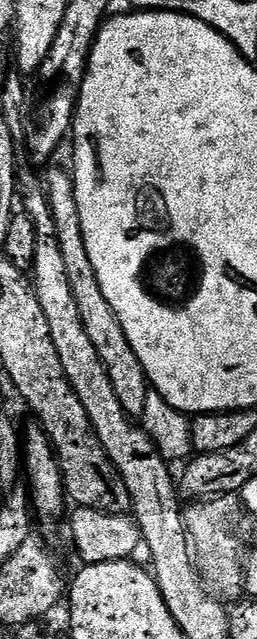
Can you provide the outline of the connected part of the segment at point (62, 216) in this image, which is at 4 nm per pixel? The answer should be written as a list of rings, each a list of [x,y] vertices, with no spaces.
[[[60,168],[50,169],[43,182],[58,234],[58,246],[62,246],[62,258],[66,262],[66,278],[70,278],[70,290],[74,290],[74,302],[82,314],[86,334],[90,334],[90,342],[94,342],[94,350],[98,350],[106,374],[110,374],[118,402],[122,402],[129,416],[140,418],[150,391],[148,376],[142,362],[138,362],[138,354],[134,354],[134,346],[130,346],[130,338],[126,338],[126,330],[122,330],[122,322],[118,322],[110,302],[106,302],[106,294],[102,294],[102,286],[98,286],[98,274],[94,274],[94,262],[90,262],[90,254],[86,254],[86,238],[82,234],[82,218],[76,201],[76,182],[71,171],[64,169],[63,172]]]

